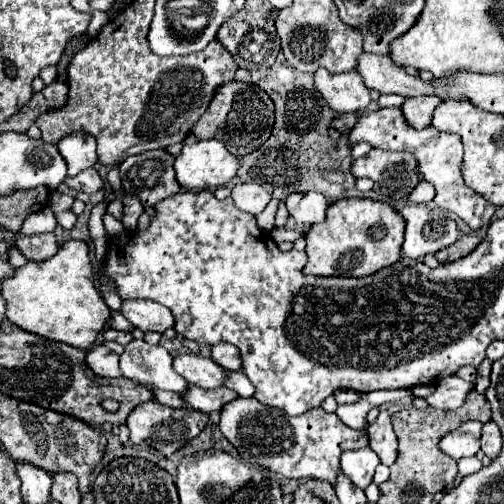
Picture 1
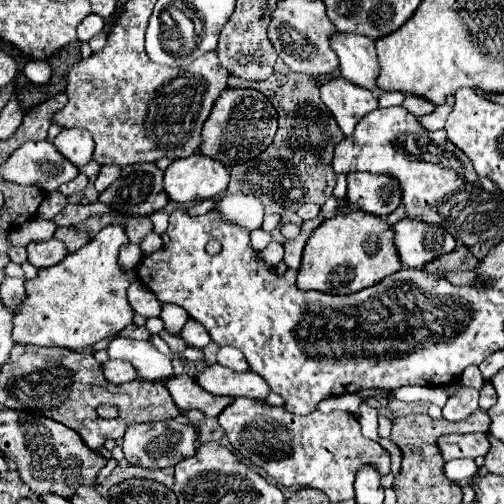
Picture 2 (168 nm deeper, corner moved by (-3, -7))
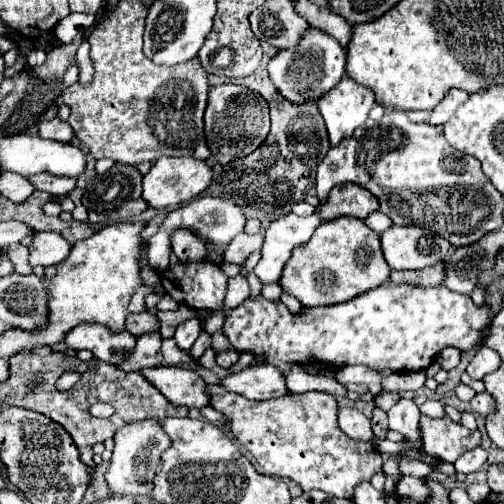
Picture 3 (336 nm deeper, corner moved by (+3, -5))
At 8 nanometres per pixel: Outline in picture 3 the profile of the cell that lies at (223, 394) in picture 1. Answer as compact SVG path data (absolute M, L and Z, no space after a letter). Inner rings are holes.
M161 365L153 369L143 369L141 375L151 385L155 385L173 405L197 407L197 409L209 405L209 395L205 393L205 381L195 371L173 365Z

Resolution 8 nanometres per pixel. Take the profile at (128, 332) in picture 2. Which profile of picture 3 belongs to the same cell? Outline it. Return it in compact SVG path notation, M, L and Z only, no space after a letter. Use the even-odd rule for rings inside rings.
M141 311L141 313L131 313L127 317L127 331L133 333L135 337L145 335L145 333L153 333L159 331L161 323L157 319L157 315L149 313L149 311Z

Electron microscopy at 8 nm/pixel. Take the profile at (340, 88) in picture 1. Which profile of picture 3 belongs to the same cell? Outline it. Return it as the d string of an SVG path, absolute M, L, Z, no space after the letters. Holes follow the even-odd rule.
M343 77L329 93L325 93L325 97L317 101L329 143L339 145L341 139L351 137L353 131L367 121L373 105L375 99L369 89L357 85L349 77Z

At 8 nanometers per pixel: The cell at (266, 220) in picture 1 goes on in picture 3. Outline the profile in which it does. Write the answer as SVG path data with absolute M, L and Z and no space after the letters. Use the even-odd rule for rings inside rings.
M239 233L231 243L229 249L225 251L225 261L241 265L253 251L259 251L263 245L263 237L261 235L247 235L247 233Z

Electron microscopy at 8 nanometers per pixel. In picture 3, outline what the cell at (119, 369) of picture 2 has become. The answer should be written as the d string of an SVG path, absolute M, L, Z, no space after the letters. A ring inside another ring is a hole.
M147 333L137 339L135 351L119 367L123 371L141 371L145 367L159 367L159 365L163 365L161 335Z

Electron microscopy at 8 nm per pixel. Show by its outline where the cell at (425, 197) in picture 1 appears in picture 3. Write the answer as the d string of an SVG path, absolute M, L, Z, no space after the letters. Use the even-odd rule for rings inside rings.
M373 211L369 217L363 219L363 223L365 223L371 231L375 231L375 233L383 233L385 229L389 229L389 227L393 225L391 219L389 219L385 213L381 213L381 211Z

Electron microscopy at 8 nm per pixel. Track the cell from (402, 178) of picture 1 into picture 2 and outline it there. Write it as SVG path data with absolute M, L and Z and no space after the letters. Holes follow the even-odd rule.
M355 171L347 175L347 201L351 209L361 209L379 217L393 213L401 205L401 193L397 179L391 175L375 175Z

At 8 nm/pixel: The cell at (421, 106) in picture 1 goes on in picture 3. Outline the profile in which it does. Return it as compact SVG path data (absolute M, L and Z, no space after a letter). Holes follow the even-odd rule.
M449 89L449 93L445 93L443 101L433 109L429 123L431 125L443 125L445 121L449 121L449 117L453 117L453 113L457 111L459 105L463 105L469 99L469 95L461 89Z

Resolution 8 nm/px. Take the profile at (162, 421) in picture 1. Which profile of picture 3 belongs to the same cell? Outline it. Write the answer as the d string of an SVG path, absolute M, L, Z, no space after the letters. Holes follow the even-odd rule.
M153 419L149 421L137 421L137 423L129 423L123 425L121 429L117 429L115 433L115 449L113 449L113 457L111 457L111 465L105 473L105 481L111 489L111 493L121 493L121 495L143 495L147 497L149 491L131 491L133 487L143 487L143 485L151 485L157 465L161 461L161 453L169 447L169 437L163 433L161 425Z

